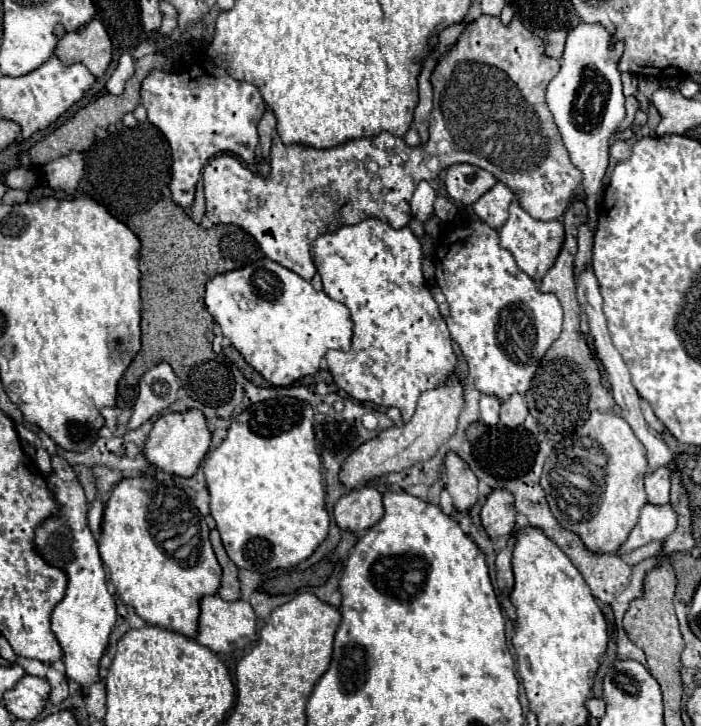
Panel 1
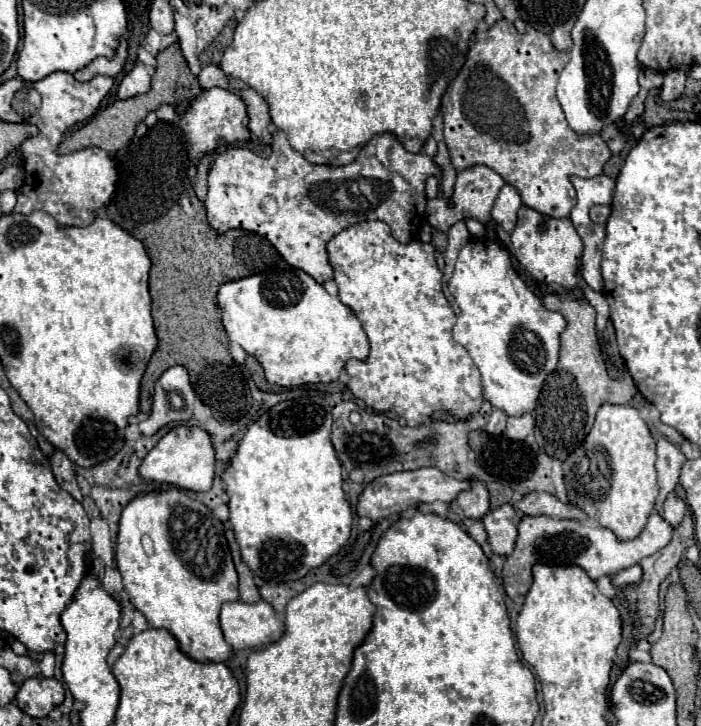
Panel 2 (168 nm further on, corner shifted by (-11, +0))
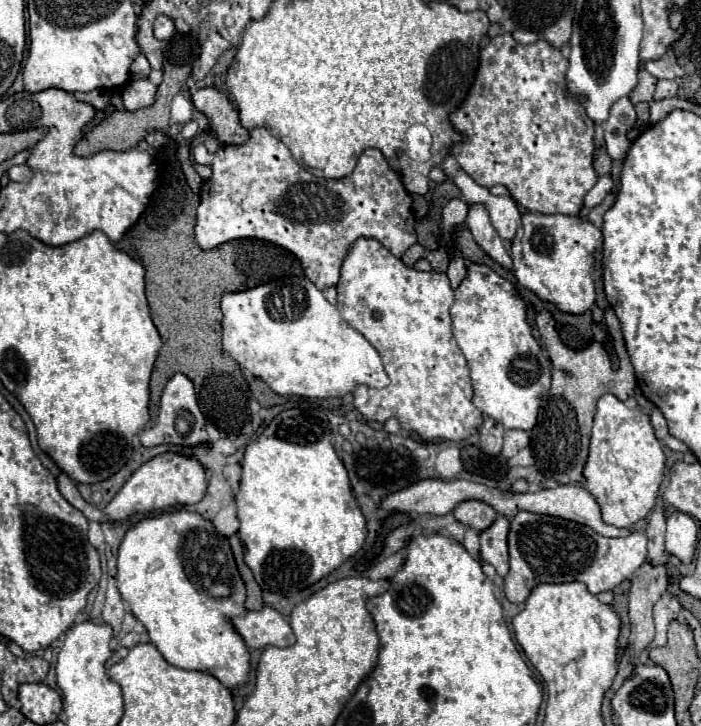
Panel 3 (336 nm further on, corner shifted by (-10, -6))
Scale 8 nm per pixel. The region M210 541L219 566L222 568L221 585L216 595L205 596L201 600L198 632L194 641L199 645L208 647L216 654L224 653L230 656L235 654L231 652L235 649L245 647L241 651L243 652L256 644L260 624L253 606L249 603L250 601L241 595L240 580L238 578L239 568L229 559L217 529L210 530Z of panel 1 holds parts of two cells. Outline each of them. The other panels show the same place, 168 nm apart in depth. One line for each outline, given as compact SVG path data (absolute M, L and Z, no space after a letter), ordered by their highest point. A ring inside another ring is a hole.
M217 529L210 530L210 541L219 566L222 568L221 585L216 595L224 601L239 600L242 598L238 578L239 568L229 559Z
M217 595L205 596L201 600L201 614L198 621L198 632L194 641L208 647L216 654L224 653L233 655L235 649L243 649L241 652L249 649L256 644L258 640L258 632L260 624L257 620L255 610L251 606L250 601L245 597L235 601L224 601Z

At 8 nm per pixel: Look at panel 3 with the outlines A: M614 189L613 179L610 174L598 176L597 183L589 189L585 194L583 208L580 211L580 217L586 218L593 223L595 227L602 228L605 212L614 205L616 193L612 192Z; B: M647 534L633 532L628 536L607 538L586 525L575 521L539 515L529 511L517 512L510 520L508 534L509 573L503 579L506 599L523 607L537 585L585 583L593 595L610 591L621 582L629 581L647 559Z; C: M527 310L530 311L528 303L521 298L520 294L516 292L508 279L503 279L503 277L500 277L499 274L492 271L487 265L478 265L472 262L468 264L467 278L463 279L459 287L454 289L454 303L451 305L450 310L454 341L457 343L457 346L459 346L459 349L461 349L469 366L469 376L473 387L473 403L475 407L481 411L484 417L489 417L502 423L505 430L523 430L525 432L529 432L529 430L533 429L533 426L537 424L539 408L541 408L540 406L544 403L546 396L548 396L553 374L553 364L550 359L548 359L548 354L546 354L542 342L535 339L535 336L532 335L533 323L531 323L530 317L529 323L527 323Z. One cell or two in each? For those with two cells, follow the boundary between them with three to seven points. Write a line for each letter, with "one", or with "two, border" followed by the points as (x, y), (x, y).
A: two, border (611, 192), (601, 202), (595, 204), (585, 215), (586, 217)
B: one
C: one

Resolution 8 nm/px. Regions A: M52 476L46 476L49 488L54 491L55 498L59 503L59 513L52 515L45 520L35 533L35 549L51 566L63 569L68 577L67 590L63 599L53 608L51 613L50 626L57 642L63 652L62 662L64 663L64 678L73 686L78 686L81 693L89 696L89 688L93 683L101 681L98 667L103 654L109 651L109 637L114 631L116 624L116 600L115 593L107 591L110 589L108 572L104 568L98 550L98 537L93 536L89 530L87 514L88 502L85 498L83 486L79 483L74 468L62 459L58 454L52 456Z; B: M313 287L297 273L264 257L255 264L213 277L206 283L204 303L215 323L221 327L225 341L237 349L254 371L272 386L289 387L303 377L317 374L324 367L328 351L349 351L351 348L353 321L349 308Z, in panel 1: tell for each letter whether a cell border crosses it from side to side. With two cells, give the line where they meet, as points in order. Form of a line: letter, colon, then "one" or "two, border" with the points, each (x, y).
A: one
B: one

